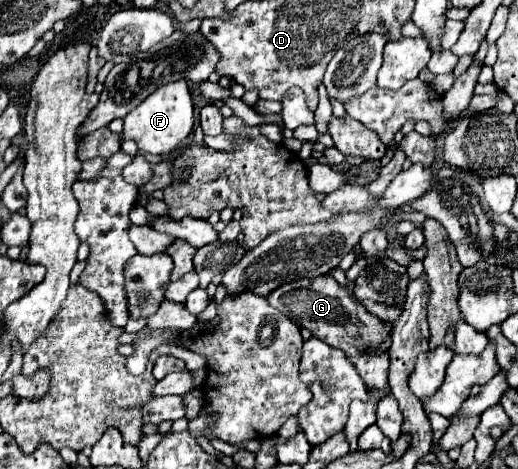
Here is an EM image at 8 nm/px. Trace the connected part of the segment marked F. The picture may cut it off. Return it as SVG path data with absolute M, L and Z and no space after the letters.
M178 80L178 82L164 84L162 88L152 92L140 106L136 106L132 112L126 114L122 138L134 140L142 152L168 154L188 138L192 126L194 126L194 106L192 106L188 82Z

